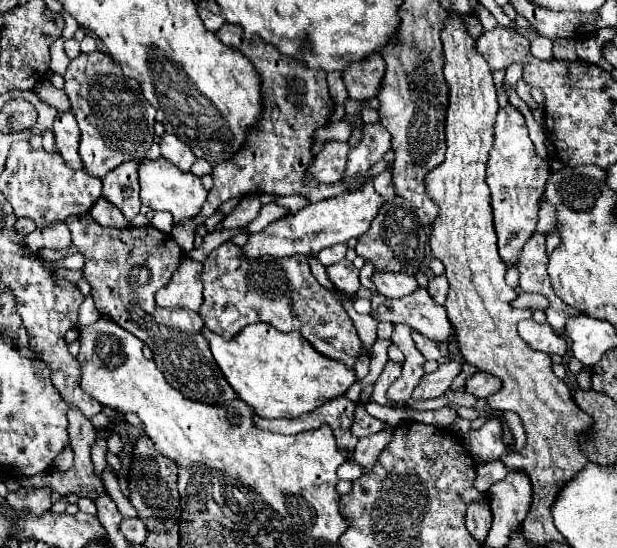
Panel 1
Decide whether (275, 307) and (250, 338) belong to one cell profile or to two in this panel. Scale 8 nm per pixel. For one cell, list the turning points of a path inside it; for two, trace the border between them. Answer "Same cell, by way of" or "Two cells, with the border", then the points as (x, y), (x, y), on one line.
Two cells, with the border (204, 328), (230, 341), (230, 338), (237, 337), (246, 326), (266, 323), (280, 332), (296, 331), (302, 334), (320, 354), (335, 360)

